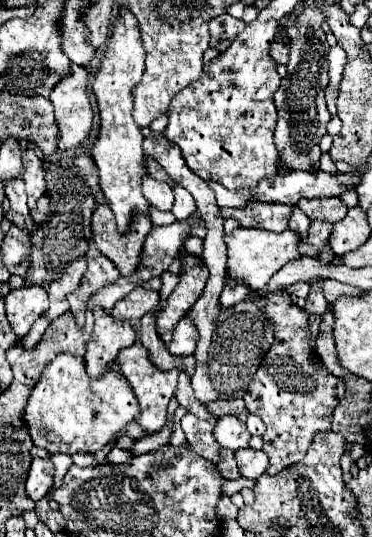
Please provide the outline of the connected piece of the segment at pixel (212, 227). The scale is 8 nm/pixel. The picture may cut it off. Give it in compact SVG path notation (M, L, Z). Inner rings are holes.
M164 133L154 135L154 149L150 151L150 157L166 169L166 173L180 185L188 189L188 193L194 197L200 217L206 223L206 239L204 239L204 253L202 261L210 269L210 279L204 287L204 293L200 299L190 307L188 315L196 323L198 329L198 343L196 343L196 371L192 375L192 389L194 397L208 405L216 399L240 399L246 395L256 371L260 369L260 363L264 361L264 355L268 353L268 347L272 347L274 331L272 323L268 323L268 315L264 315L264 303L252 303L248 299L240 301L234 307L222 307L220 293L224 285L226 275L226 247L224 247L224 231L222 231L222 217L216 205L214 191L206 185L204 179L196 177L196 173L184 163L184 157L180 155L178 147L172 147L168 139L164 139Z

